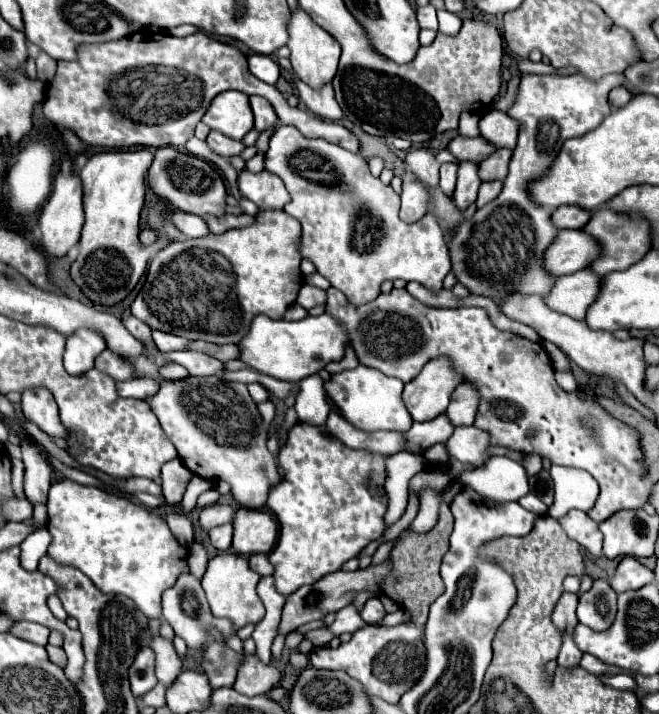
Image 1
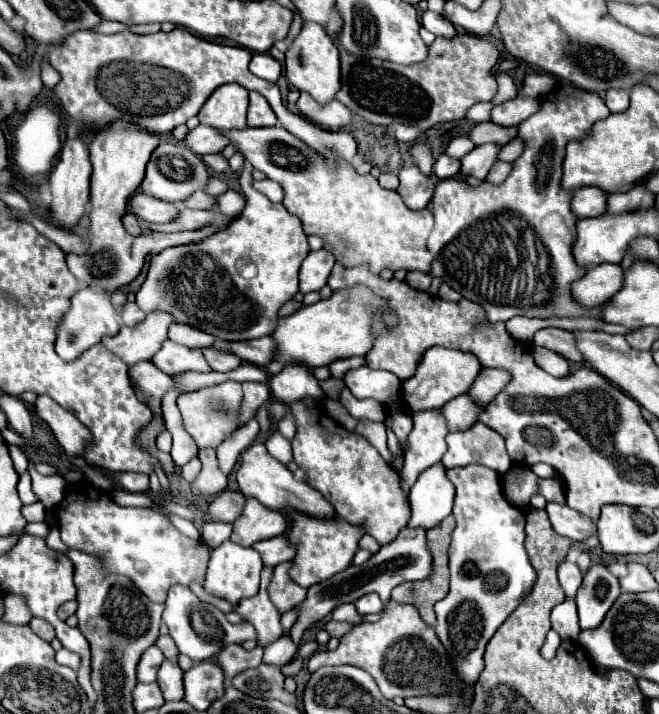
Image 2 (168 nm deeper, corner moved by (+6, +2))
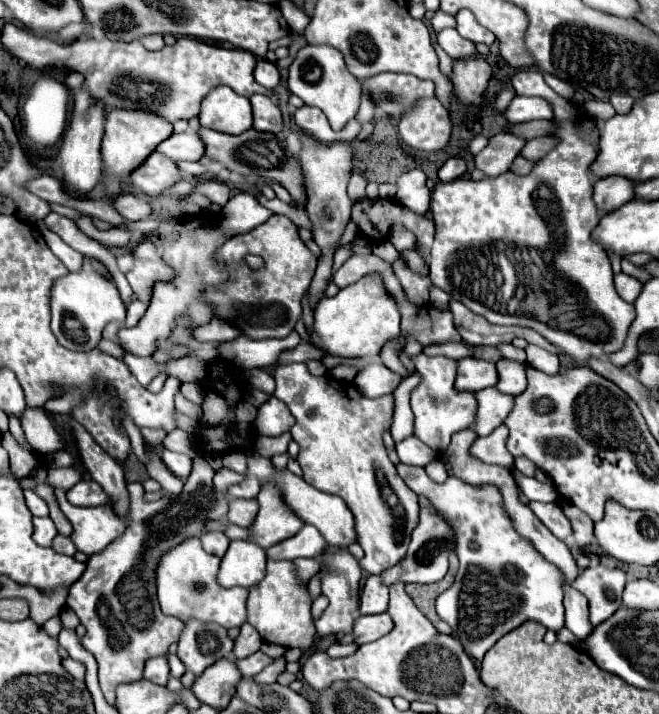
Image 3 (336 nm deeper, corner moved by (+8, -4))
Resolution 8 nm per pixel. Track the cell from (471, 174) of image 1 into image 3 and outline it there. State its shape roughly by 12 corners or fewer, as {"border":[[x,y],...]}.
{"border":[[499,132],[473,156],[487,178],[509,170],[523,138]]}

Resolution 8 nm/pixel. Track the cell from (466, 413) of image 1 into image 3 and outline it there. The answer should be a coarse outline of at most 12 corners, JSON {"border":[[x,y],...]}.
{"border":[[513,360],[497,362],[501,394],[527,388],[525,368]]}

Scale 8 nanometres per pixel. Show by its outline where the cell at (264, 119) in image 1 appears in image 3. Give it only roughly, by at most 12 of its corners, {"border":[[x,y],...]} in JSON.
{"border":[[253,94],[253,128],[277,134],[283,120],[277,104]]}

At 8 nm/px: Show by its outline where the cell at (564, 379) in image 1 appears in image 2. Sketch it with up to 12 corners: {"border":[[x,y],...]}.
{"border":[[533,346],[537,366],[555,378],[569,374],[569,364],[557,352]]}

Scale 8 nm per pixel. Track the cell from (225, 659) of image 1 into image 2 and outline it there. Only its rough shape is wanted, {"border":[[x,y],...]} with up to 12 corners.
{"border":[[229,644],[217,662],[227,680],[261,664],[263,648]]}

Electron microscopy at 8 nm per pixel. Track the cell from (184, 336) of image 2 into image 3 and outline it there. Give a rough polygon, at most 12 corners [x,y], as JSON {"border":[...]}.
{"border":[[211,320],[193,330],[197,342],[229,342],[239,330],[227,322]]}

